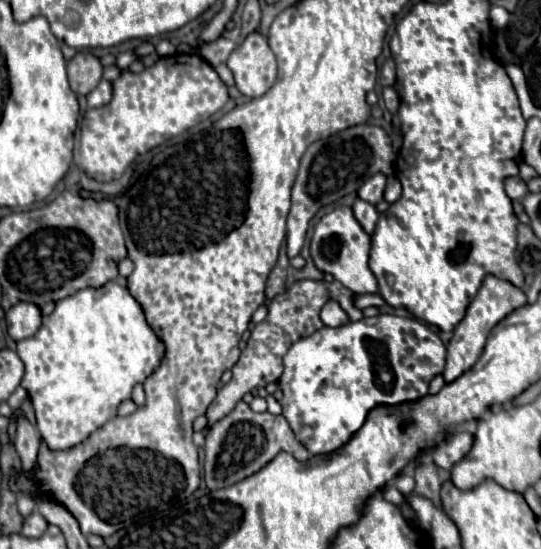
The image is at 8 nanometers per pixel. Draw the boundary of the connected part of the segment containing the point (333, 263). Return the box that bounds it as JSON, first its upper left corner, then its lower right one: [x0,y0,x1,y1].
[310,206,378,294]

